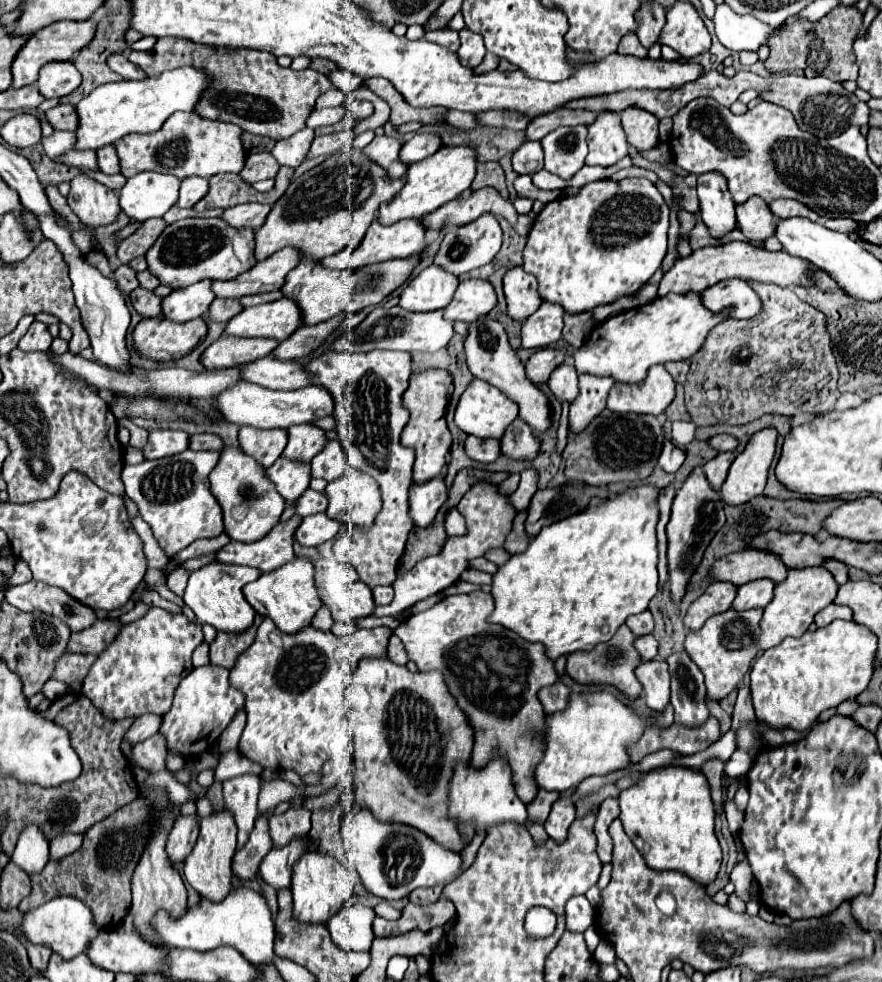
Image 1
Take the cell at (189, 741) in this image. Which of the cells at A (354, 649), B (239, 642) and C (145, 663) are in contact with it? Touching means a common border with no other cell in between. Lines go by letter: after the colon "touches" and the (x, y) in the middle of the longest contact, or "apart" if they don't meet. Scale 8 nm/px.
A: touches (237, 689)
B: touches (220, 666)
C: touches (175, 689)

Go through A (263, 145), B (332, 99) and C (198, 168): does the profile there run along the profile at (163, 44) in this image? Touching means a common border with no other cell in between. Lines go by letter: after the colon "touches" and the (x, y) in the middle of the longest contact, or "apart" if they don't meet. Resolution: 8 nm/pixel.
A: touches (260, 135)
B: touches (322, 93)
C: touches (218, 120)

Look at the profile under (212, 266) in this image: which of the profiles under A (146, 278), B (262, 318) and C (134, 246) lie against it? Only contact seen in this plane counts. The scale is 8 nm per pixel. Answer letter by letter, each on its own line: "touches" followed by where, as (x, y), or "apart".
A: touches (154, 275)
B: apart
C: touches (156, 240)

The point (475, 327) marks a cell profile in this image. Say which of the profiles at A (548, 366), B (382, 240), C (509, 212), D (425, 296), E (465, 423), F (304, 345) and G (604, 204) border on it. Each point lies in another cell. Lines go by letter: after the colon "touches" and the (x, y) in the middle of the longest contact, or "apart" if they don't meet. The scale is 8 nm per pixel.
A: touches (528, 377)
B: apart
C: apart
D: apart
E: touches (500, 391)
F: apart
G: apart

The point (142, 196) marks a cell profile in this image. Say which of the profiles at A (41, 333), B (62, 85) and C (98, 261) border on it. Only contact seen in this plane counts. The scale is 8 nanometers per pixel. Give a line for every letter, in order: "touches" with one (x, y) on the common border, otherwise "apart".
A: apart
B: apart
C: apart

